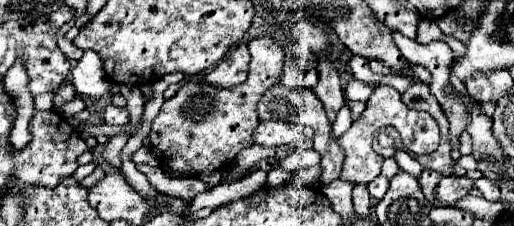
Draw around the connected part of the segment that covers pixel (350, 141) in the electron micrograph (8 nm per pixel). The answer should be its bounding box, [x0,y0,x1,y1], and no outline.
[339,87,439,183]

